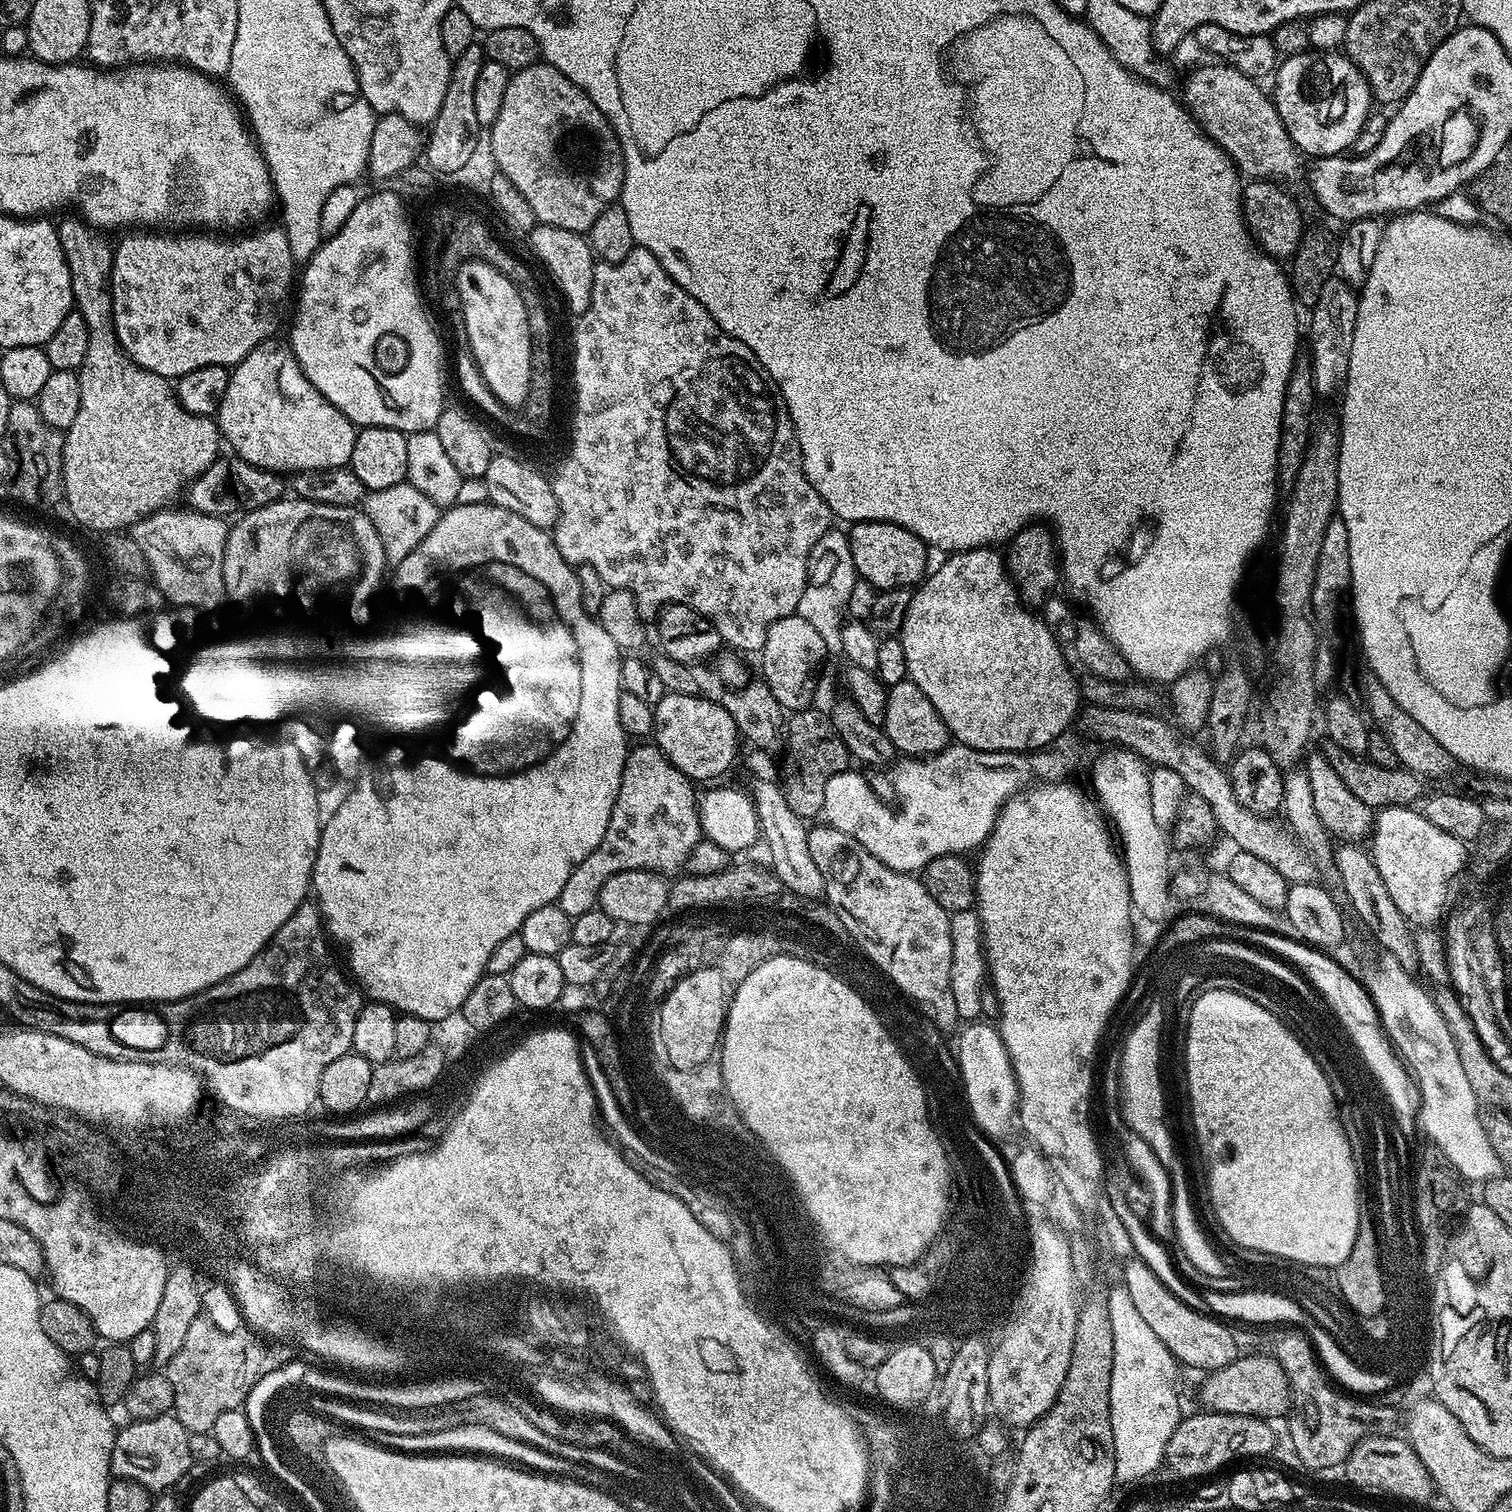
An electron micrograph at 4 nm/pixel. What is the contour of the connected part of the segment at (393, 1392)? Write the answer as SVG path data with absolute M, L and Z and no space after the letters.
M298 1360L287 1361L288 1365L288 1390L299 1388L310 1388L314 1394L327 1395L332 1398L347 1399L362 1404L375 1404L394 1410L424 1411L430 1408L437 1408L440 1405L457 1404L479 1395L480 1386L472 1380L458 1378L450 1382L416 1382L406 1386L370 1386L350 1382L338 1376L324 1374L318 1369L308 1366Z

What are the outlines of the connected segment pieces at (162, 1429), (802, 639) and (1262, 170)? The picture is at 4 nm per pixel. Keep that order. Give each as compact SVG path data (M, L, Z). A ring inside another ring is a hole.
M174 1414L133 1419L117 1431L112 1451L112 1476L142 1482L142 1486L149 1488L153 1494L175 1489L176 1483L193 1464L188 1433L186 1426L182 1426Z
M798 615L779 619L770 626L766 642L760 651L762 658L761 677L770 686L770 692L781 709L788 712L803 711L811 705L816 686L816 674L828 651L821 634L804 618Z
M1208 62L1201 68L1196 68L1188 76L1184 84L1184 96L1182 103L1188 109L1193 120L1199 124L1200 129L1211 138L1232 159L1236 171L1241 177L1253 180L1271 180L1273 182L1285 182L1292 180L1300 172L1301 153L1295 142L1290 138L1286 126L1276 109L1275 99L1268 96L1260 89L1261 85L1242 74L1237 68L1223 62Z

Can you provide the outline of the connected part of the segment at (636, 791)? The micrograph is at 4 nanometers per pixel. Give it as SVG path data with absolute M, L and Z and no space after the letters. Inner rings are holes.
M640 742L631 749L624 759L622 782L616 791L616 801L610 814L610 822L606 826L606 834L602 834L602 842L594 846L594 850L566 878L566 886L562 886L559 898L560 909L570 917L586 914L586 910L597 907L602 886L606 886L606 878L614 878L614 874L622 874L626 870L646 870L647 872L679 873L684 868L690 850L702 839L699 820L698 792L695 792L693 781L682 774L664 757L661 748L655 743Z

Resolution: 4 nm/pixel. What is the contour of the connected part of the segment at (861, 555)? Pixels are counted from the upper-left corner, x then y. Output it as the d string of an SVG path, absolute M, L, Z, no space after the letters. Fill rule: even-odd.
M857 520L847 533L857 577L872 583L877 590L912 588L925 579L930 549L910 530L881 520Z

